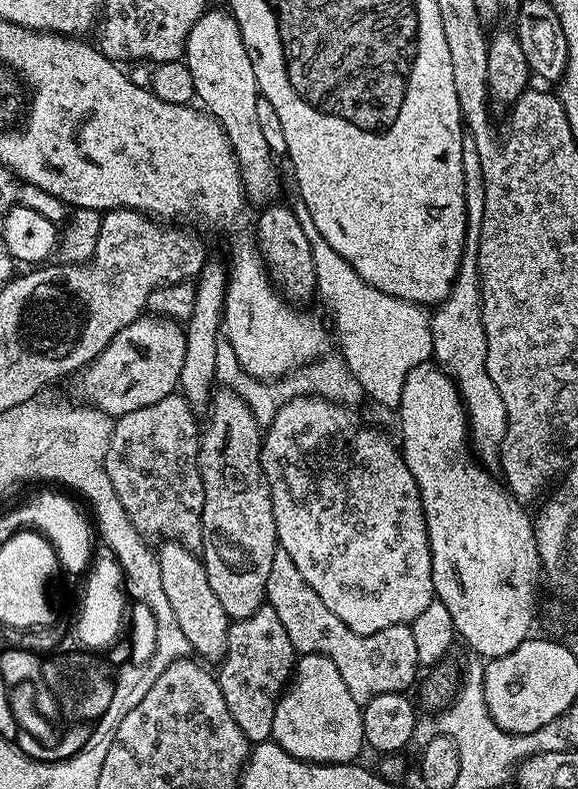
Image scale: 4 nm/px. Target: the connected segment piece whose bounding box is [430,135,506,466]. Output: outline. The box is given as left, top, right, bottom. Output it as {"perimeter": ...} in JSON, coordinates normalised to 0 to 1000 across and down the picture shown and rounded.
{"perimeter":[[[804,171],[799,180],[799,236],[806,257],[803,316],[792,337],[792,347],[779,362],[779,373],[770,380],[753,387],[749,395],[754,397],[749,401],[746,397],[744,401],[746,450],[751,452],[753,460],[766,466],[768,473],[789,485],[789,492],[796,496],[796,504],[803,510],[803,521],[810,525],[815,572],[827,579],[832,589],[851,591],[860,587],[869,555],[875,550],[875,515],[869,510],[869,499],[862,499],[855,484],[848,484],[848,474],[841,469],[841,418],[834,413],[830,338],[827,337],[841,241],[827,185],[820,185],[820,175],[811,171]]]}

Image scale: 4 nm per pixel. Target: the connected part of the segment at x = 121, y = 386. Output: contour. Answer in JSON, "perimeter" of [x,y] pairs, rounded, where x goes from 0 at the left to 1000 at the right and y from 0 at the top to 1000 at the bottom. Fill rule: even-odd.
{"perimeter":[[[261,398],[240,401],[225,408],[225,413],[218,413],[218,418],[204,418],[190,435],[130,478],[131,502],[147,507],[147,513],[168,517],[171,522],[182,522],[196,530],[246,520],[246,515],[266,515],[266,510],[280,510],[280,504],[299,501],[310,493],[310,474],[315,473],[320,450],[320,417],[306,407]]]}

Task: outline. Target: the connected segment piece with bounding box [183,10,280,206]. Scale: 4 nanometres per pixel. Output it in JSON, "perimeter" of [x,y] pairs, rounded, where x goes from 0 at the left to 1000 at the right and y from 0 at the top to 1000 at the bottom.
{"perimeter":[[[388,13],[367,14],[355,14],[343,28],[336,28],[325,52],[318,54],[317,75],[329,89],[329,99],[336,99],[339,127],[384,160],[401,193],[408,196],[424,250],[434,257],[438,253],[448,261],[464,261],[483,255],[478,252],[484,248],[484,218],[478,214],[479,204],[467,186],[460,185],[445,151],[443,132],[452,120],[439,99],[439,84],[405,22]]]}

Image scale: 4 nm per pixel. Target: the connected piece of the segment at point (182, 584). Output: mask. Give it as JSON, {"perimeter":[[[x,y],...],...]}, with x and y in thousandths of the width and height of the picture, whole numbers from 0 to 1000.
{"perimeter":[[[296,687],[275,691],[273,708],[287,759],[294,762],[294,769],[308,782],[308,793],[315,793],[315,804],[322,804],[322,814],[329,814],[332,826],[353,839],[386,837],[398,787],[391,773],[384,773],[370,748],[363,744],[363,733],[356,733],[351,708],[322,692]]]}

